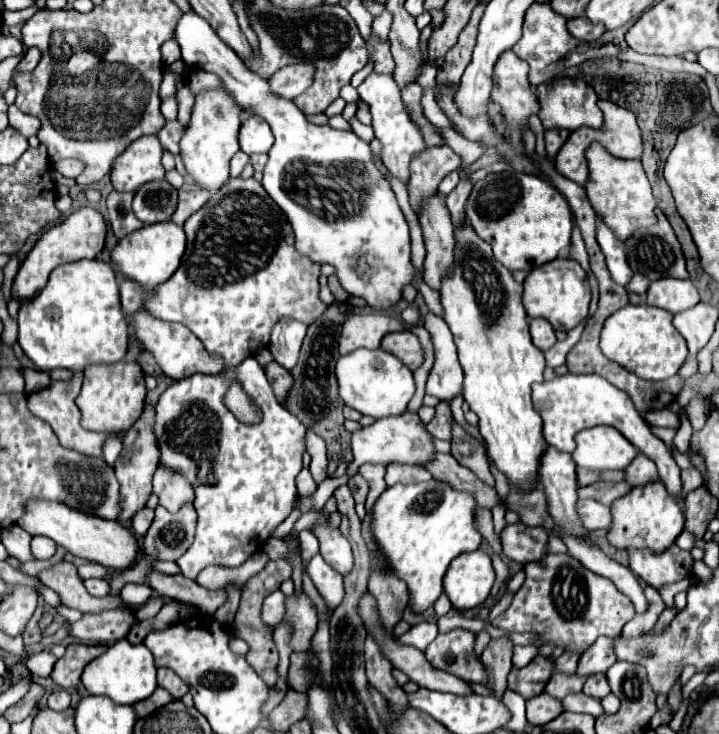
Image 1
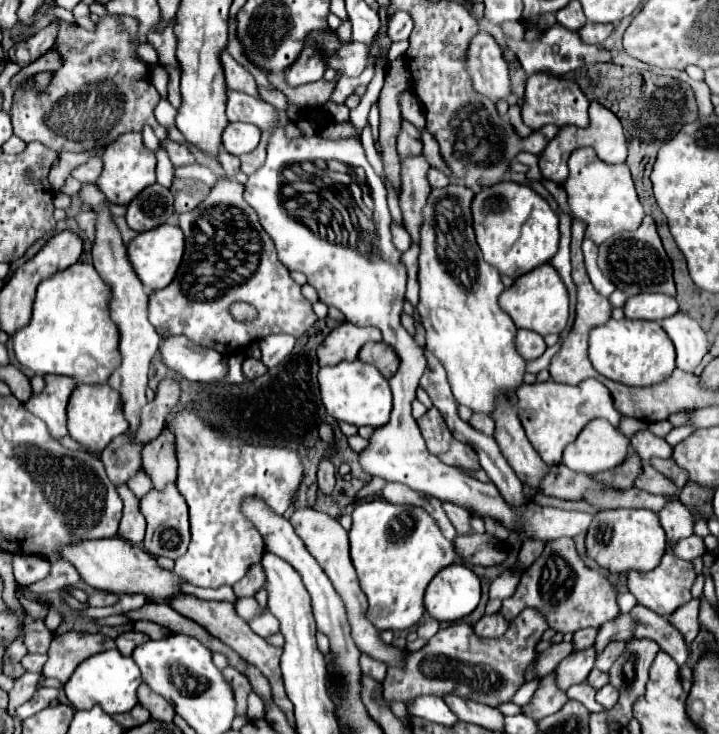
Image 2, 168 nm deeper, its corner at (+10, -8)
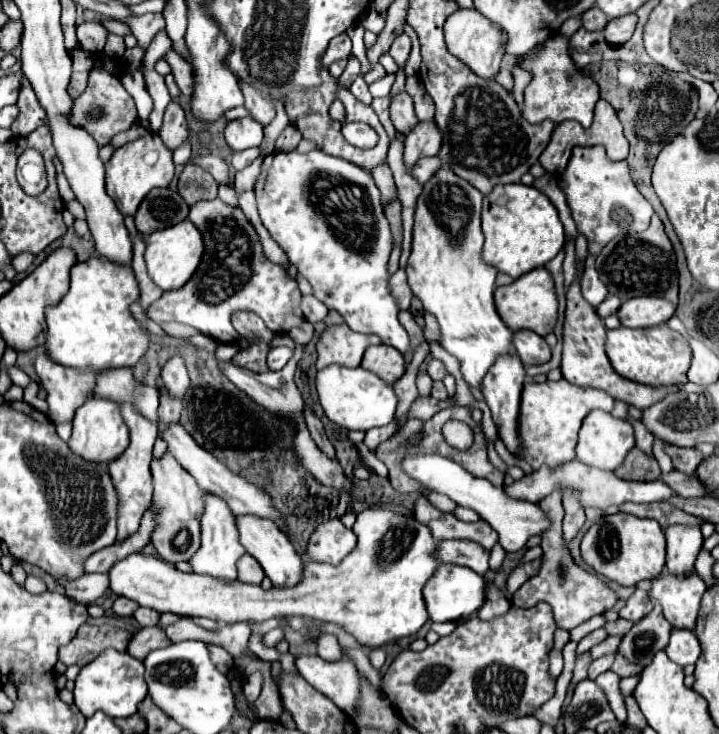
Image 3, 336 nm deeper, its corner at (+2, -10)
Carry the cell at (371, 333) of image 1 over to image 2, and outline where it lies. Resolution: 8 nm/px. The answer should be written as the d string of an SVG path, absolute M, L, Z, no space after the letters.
M351 322L337 326L317 348L321 366L335 366L343 360L357 360L357 354L365 342L379 342L381 332L377 328L361 328Z

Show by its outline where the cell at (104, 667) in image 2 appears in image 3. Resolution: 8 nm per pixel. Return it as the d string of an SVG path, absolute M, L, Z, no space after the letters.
M105 650L91 664L83 666L75 680L75 706L85 718L91 718L97 710L103 710L109 718L129 718L137 712L137 704L147 696L147 684L143 678L143 662L127 652Z

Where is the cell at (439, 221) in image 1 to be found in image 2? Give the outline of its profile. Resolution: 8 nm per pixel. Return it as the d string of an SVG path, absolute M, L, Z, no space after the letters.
M425 156L403 160L401 162L401 212L403 226L411 234L413 244L421 242L421 224L423 224L423 208L427 206L427 198L431 194L431 186L427 180L429 164Z

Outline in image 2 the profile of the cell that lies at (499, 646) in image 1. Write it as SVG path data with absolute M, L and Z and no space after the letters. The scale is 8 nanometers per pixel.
M493 614L493 616L483 616L475 626L473 630L477 632L477 636L481 640L487 640L487 638L501 638L505 632L507 632L509 624L505 624L505 620L501 620L501 614Z

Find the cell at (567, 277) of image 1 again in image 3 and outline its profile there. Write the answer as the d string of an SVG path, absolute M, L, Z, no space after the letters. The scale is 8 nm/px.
M545 268L531 270L529 274L517 278L509 286L499 286L493 292L493 298L495 298L497 314L501 314L507 328L511 328L511 330L529 328L529 330L537 332L539 336L553 332L553 326L557 322L557 296L555 296L555 288L553 288L553 278Z

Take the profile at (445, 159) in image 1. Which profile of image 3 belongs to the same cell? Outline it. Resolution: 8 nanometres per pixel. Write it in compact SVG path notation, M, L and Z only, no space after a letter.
M399 92L391 98L391 106L389 106L389 112L391 112L391 120L393 120L393 126L397 132L401 134L409 134L411 126L415 126L417 122L417 116L413 112L413 100L407 92Z

